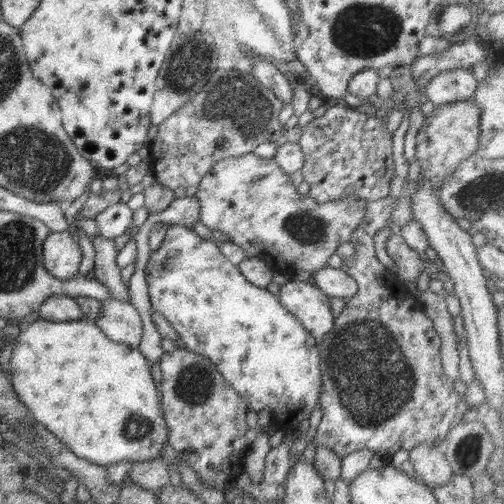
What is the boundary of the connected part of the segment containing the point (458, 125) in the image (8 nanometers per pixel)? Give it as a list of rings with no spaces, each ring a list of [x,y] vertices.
[[[472,99],[435,106],[432,114],[428,114],[423,120],[416,136],[415,158],[418,160],[420,176],[429,180],[436,194],[444,179],[447,179],[447,176],[451,175],[463,160],[478,152],[479,124],[480,108],[477,108]]]

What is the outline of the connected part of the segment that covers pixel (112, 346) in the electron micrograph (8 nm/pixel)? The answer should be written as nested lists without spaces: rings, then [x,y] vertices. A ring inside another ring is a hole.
[[[38,318],[36,321],[22,327],[15,344],[16,346],[14,346],[14,350],[10,355],[10,364],[8,364],[7,370],[14,392],[18,395],[20,402],[23,402],[24,406],[31,412],[34,421],[44,425],[64,446],[68,447],[70,451],[78,456],[78,458],[89,460],[94,464],[104,467],[122,460],[129,460],[133,465],[140,461],[158,457],[163,458],[160,450],[162,450],[162,446],[165,443],[169,442],[170,434],[166,426],[163,408],[161,408],[160,401],[158,401],[158,390],[152,379],[150,366],[147,363],[146,357],[140,353],[138,348],[132,348],[128,344],[110,340],[94,322],[84,319],[54,322]]]

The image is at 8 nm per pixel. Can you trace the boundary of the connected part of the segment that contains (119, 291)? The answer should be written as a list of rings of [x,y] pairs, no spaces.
[[[98,231],[96,237],[92,237],[92,242],[96,251],[94,278],[106,286],[114,299],[129,302],[128,289],[126,283],[122,281],[121,269],[117,264],[118,252],[114,240],[102,237]]]

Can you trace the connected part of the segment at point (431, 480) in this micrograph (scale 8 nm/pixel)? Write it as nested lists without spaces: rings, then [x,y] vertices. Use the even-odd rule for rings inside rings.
[[[420,443],[410,449],[409,461],[419,479],[430,486],[442,486],[454,475],[438,444]]]

